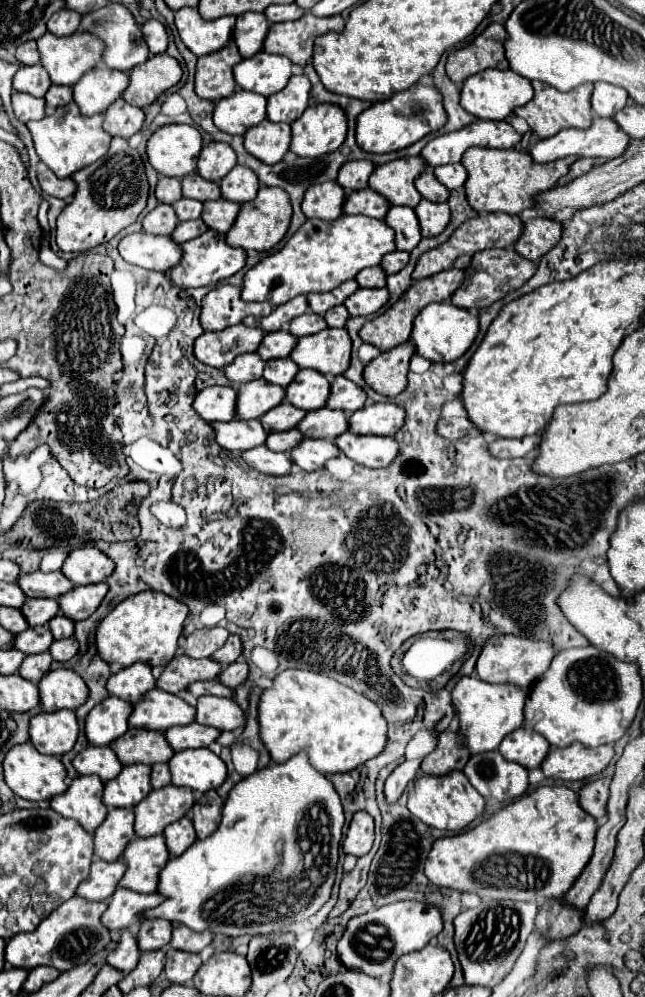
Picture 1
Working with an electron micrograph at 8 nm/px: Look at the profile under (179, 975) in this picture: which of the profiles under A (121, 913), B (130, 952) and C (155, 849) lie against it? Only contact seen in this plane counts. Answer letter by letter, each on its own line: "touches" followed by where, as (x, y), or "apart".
A: apart
B: apart
C: apart

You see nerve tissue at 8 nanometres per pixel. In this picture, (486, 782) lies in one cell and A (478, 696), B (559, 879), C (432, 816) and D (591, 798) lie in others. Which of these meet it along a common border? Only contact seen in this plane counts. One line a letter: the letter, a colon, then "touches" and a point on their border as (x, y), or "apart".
A: touches (483, 751)
B: touches (516, 798)
C: touches (474, 787)
D: apart

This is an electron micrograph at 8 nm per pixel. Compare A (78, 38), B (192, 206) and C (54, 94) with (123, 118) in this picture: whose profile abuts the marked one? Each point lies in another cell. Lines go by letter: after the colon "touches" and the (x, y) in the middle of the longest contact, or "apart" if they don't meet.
A: apart
B: apart
C: apart

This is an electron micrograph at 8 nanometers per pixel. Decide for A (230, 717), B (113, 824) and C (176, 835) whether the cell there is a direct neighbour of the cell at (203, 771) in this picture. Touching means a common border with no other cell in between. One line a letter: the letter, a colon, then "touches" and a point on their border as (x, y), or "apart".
A: apart
B: apart
C: apart

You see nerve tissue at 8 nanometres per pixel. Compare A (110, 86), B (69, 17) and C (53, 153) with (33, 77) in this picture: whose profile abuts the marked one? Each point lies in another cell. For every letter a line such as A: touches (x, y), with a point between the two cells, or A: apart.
A: apart
B: apart
C: apart

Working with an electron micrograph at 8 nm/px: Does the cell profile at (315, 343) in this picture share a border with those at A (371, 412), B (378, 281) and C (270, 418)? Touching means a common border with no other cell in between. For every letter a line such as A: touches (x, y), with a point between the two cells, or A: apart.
A: apart
B: apart
C: apart

